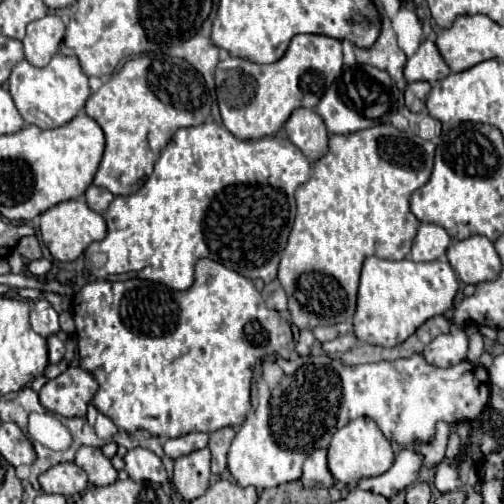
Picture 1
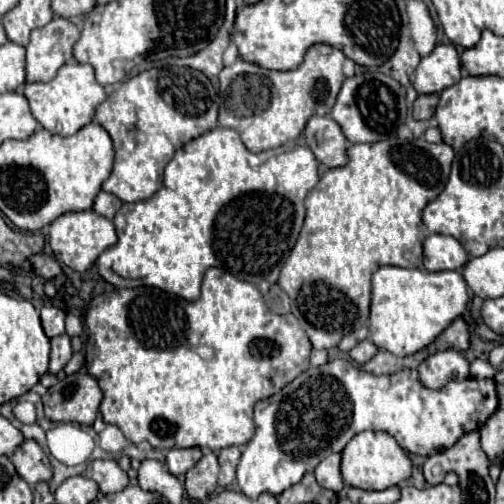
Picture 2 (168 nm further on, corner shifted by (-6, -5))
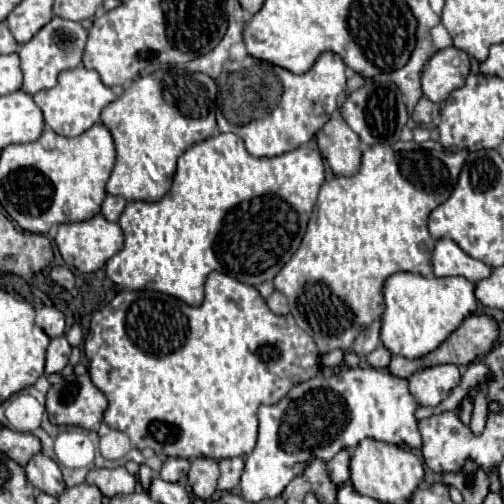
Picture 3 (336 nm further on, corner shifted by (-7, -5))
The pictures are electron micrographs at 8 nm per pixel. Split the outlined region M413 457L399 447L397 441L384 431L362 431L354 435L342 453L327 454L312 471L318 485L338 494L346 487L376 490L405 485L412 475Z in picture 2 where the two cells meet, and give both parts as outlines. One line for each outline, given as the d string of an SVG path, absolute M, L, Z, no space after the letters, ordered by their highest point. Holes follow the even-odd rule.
M368 430L354 435L340 454L340 471L345 487L380 491L391 486L405 485L412 475L413 457L384 431Z
M331 453L324 456L322 461L315 466L312 473L320 487L331 490L335 494L346 488L341 476L340 464L341 454Z

